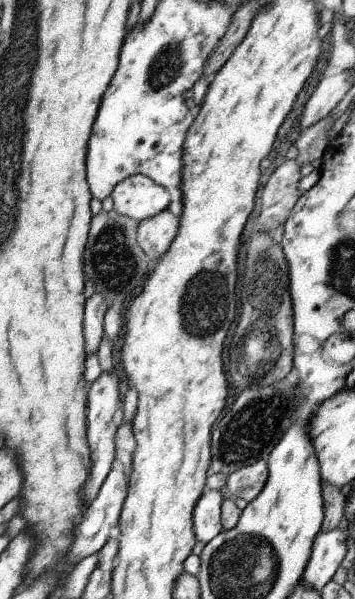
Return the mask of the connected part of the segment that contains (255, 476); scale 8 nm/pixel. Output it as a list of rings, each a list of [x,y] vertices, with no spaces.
[[[268,460],[243,466],[227,475],[226,487],[231,499],[252,502],[265,487],[268,478]]]

